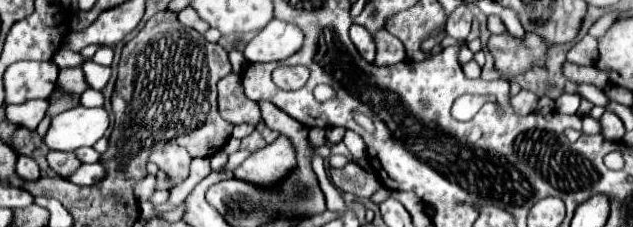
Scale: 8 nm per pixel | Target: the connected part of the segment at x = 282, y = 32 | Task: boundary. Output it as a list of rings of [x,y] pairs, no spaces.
[[[272,19],[246,47],[244,57],[250,63],[270,63],[290,57],[302,45],[302,33],[292,23]]]

